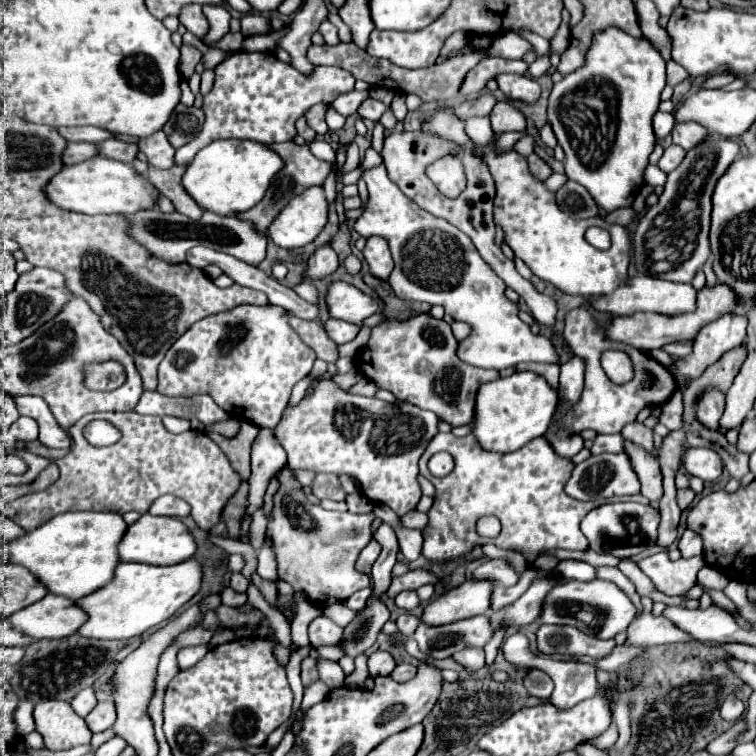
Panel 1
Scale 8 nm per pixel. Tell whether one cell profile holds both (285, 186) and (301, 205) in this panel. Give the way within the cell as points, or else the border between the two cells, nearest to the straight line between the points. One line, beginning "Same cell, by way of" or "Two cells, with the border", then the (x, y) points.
Two cells, with the border (265, 234), (272, 220), (276, 218), (286, 204), (289, 204), (292, 198), (299, 196), (304, 190), (311, 189), (311, 187), (323, 187)

